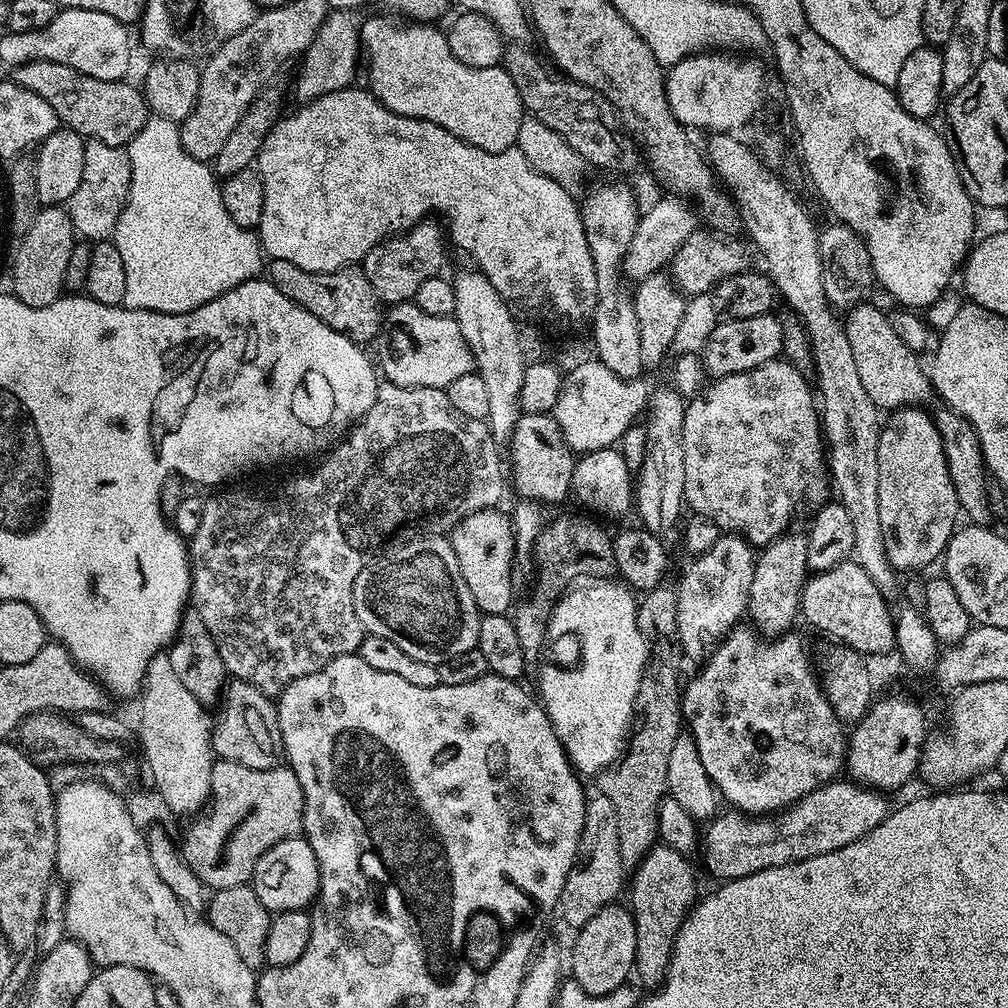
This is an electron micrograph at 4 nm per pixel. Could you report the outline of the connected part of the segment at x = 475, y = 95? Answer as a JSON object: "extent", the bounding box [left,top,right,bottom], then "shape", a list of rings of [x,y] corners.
{"extent":[359,16,526,152],"shape":[[[372,16],[365,22],[364,28],[359,29],[360,39],[362,41],[363,51],[366,53],[366,64],[368,60],[368,84],[373,96],[381,100],[391,112],[394,114],[402,114],[410,118],[418,118],[419,120],[429,120],[438,126],[442,126],[446,130],[450,130],[450,134],[454,134],[458,138],[465,140],[470,146],[478,146],[478,150],[486,150],[487,152],[504,152],[508,148],[515,145],[518,138],[518,130],[522,126],[526,115],[524,103],[518,94],[518,86],[514,86],[514,82],[510,82],[510,74],[504,71],[503,67],[494,68],[475,68],[474,66],[466,66],[462,62],[458,62],[458,58],[454,58],[454,54],[448,48],[448,37],[443,31],[436,29],[437,25],[432,22],[404,22],[399,28],[392,20],[387,20],[384,16]]]}

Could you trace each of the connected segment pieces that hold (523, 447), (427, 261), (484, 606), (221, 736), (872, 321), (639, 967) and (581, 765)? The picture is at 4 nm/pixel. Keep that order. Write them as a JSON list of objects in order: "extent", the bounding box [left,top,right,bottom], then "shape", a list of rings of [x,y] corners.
[{"extent":[510,412,577,506],"shape":[[[524,412],[512,431],[511,448],[510,480],[516,483],[523,499],[535,500],[544,506],[560,504],[564,499],[569,499],[577,457],[553,416],[543,412]]]},{"extent":[362,223,445,304],"shape":[[[418,223],[412,227],[411,232],[404,232],[398,236],[390,236],[387,240],[381,240],[374,246],[374,250],[364,255],[362,270],[370,286],[374,286],[374,294],[378,294],[380,301],[392,300],[388,302],[396,304],[415,301],[422,282],[426,282],[426,278],[434,278],[445,271],[443,269],[445,233],[441,225],[440,228],[436,224],[430,225],[429,233],[424,227],[423,223]]]},{"extent":[450,508,516,615],"shape":[[[487,508],[460,521],[452,529],[450,539],[458,558],[458,566],[462,570],[462,578],[466,578],[466,586],[470,586],[470,594],[474,594],[474,602],[481,613],[505,615],[514,604],[512,576],[516,559],[516,536],[512,532],[511,519],[505,513],[503,516],[496,508]]]},{"extent":[212,678,285,770],"shape":[[[235,678],[229,679],[218,704],[220,713],[214,716],[212,726],[213,753],[219,759],[238,762],[238,766],[250,766],[250,770],[270,770],[281,767],[285,763],[284,743],[282,742],[282,730],[278,726],[276,705],[277,701],[273,697],[267,696],[265,692],[258,690],[250,682]]]},{"extent":[842,302,934,410],"shape":[[[861,302],[847,309],[842,323],[854,354],[854,363],[858,365],[858,378],[862,378],[862,386],[866,394],[870,394],[870,402],[874,402],[877,408],[895,410],[924,406],[928,399],[933,399],[934,389],[925,365],[923,368],[916,361],[919,360],[917,353],[910,351],[906,342],[894,334],[889,313],[870,302]]]},{"extent":[630,842,697,985],"shape":[[[660,842],[644,855],[642,862],[636,865],[631,873],[630,911],[636,923],[638,938],[634,972],[637,977],[640,975],[641,985],[663,985],[668,966],[672,962],[672,943],[676,941],[676,935],[684,924],[684,919],[697,903],[696,876],[692,873],[688,860],[689,857],[685,853]]]},{"extent":[538,578,648,778],"shape":[[[596,578],[581,583],[584,584],[581,588],[569,587],[556,601],[548,618],[548,636],[577,636],[580,639],[580,665],[559,668],[556,664],[548,664],[540,672],[538,699],[554,726],[554,734],[558,734],[558,742],[562,742],[566,750],[568,761],[584,778],[599,777],[604,769],[611,768],[624,755],[634,724],[638,686],[648,665],[648,639],[642,630],[638,630],[637,593],[623,582],[615,584],[608,579],[612,578]]]}]

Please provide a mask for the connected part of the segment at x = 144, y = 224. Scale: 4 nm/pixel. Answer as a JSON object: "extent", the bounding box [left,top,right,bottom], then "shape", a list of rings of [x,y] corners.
{"extent":[111,115,266,314],"shape":[[[149,115],[148,121],[142,126],[142,130],[138,130],[138,134],[134,134],[132,141],[127,144],[126,151],[130,158],[130,194],[126,206],[118,218],[118,226],[111,239],[118,250],[118,254],[122,254],[122,263],[126,265],[126,298],[123,307],[165,312],[166,314],[182,314],[218,298],[230,290],[234,290],[238,285],[245,284],[247,280],[257,279],[265,271],[266,253],[260,246],[259,235],[251,228],[238,226],[238,222],[234,222],[234,218],[230,218],[230,213],[222,202],[221,185],[218,183],[215,171],[205,161],[190,158],[190,154],[186,154],[186,150],[180,147],[180,125],[177,121]]]}

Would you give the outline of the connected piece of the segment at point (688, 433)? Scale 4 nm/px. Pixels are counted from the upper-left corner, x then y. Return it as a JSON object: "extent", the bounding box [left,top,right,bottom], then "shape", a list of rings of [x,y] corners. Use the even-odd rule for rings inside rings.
{"extent":[682,358,826,546],"shape":[[[777,358],[766,362],[762,366],[758,366],[754,370],[746,370],[745,372],[739,372],[738,374],[730,374],[729,376],[721,376],[719,378],[713,379],[705,388],[702,389],[696,396],[691,397],[687,401],[684,410],[684,421],[682,422],[682,451],[686,454],[686,482],[684,483],[684,502],[687,507],[691,509],[693,513],[697,516],[705,516],[710,522],[714,522],[721,528],[725,533],[728,534],[739,534],[745,537],[749,544],[753,546],[763,546],[770,543],[771,540],[775,540],[777,536],[783,536],[786,529],[789,527],[788,524],[792,520],[792,515],[796,512],[796,507],[804,500],[804,495],[813,488],[814,491],[820,492],[824,488],[824,480],[826,484],[826,441],[822,435],[822,416],[818,411],[817,401],[814,399],[813,389],[810,387],[808,389],[808,384],[804,381],[805,373],[801,369],[795,368],[794,365],[789,364],[787,360],[783,358]]]}

